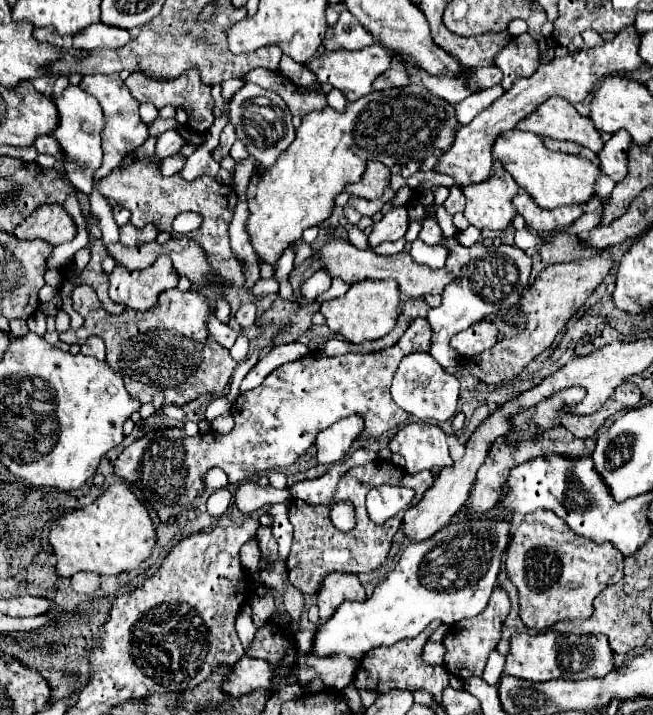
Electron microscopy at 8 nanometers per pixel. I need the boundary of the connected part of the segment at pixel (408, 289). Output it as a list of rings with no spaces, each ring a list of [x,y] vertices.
[[[331,237],[321,247],[319,263],[323,269],[327,269],[331,277],[339,277],[345,283],[355,283],[363,279],[393,279],[397,281],[401,293],[409,299],[419,299],[427,293],[441,293],[445,283],[451,283],[451,273],[447,273],[447,269],[431,269],[427,265],[419,265],[411,259],[407,251],[401,251],[397,255],[377,255],[373,251],[361,251],[341,237]]]

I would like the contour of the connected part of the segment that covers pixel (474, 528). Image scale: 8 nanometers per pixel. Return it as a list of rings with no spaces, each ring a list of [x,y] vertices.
[[[477,517],[445,527],[427,543],[409,543],[397,567],[373,589],[369,599],[341,603],[333,617],[317,627],[311,655],[359,657],[371,647],[411,639],[435,619],[453,625],[479,615],[497,585],[501,551],[509,543],[509,533],[507,521]]]

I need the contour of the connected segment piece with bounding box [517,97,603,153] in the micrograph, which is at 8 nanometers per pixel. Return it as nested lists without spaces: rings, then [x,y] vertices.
[[[563,97],[547,99],[537,111],[517,123],[519,131],[531,131],[541,137],[555,137],[563,141],[573,141],[591,151],[599,153],[603,141],[593,127],[589,117],[579,115],[579,111]]]

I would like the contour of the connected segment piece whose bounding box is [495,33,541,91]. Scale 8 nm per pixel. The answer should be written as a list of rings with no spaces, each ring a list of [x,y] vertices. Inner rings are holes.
[[[529,33],[513,37],[511,43],[495,55],[495,65],[503,71],[503,89],[509,91],[515,79],[529,77],[539,67],[539,59],[537,41]]]

